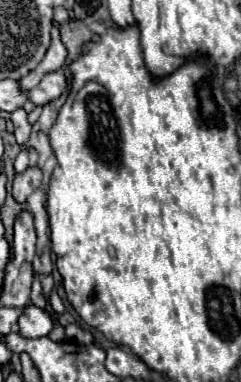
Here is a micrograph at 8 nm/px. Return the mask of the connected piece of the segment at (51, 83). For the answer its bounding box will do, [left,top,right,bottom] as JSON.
[30,71,68,105]

